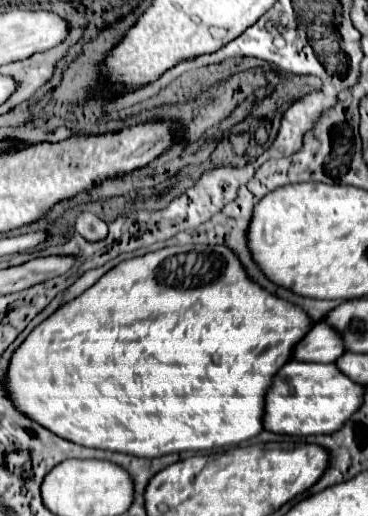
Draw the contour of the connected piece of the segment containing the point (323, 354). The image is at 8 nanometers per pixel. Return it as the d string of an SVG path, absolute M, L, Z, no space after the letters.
M315 323L309 331L309 335L305 335L305 339L301 339L301 343L297 343L297 347L293 347L293 359L297 361L313 361L313 363L333 363L337 357L343 355L343 341L341 337L325 323Z

